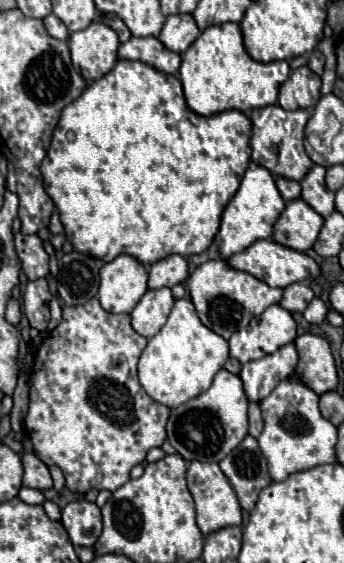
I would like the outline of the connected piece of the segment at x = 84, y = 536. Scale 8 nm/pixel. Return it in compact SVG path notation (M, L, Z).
M85 499L67 503L63 507L61 523L67 529L71 543L79 547L93 547L103 529L99 507Z

